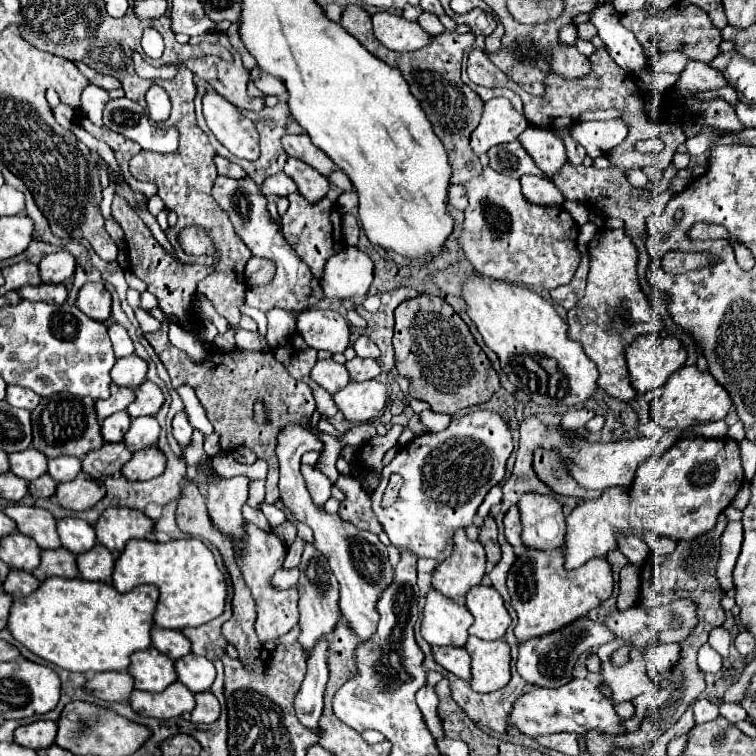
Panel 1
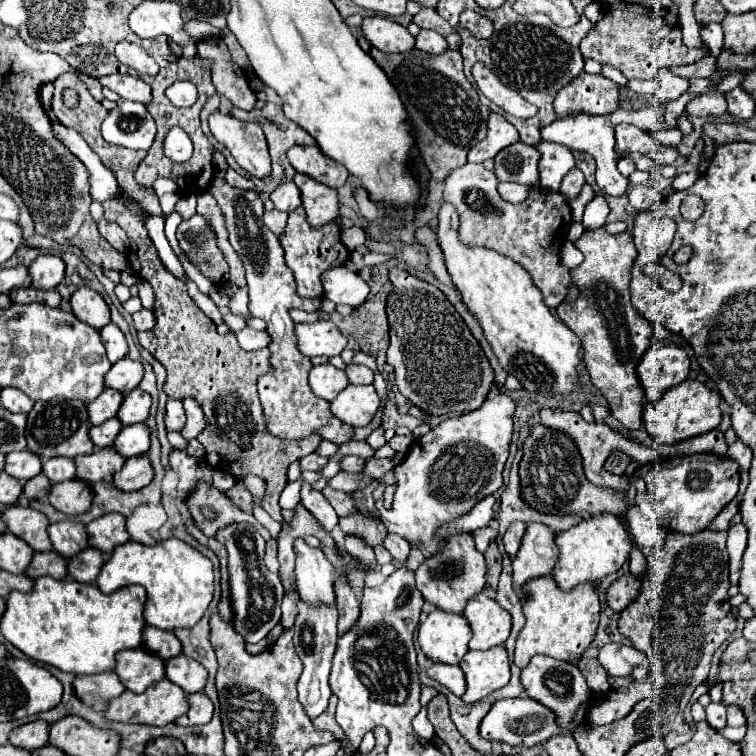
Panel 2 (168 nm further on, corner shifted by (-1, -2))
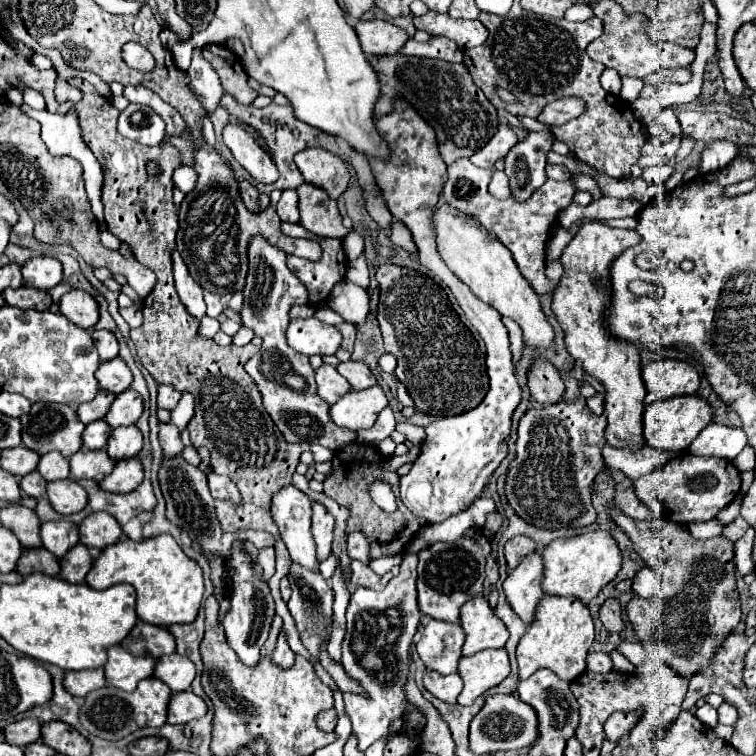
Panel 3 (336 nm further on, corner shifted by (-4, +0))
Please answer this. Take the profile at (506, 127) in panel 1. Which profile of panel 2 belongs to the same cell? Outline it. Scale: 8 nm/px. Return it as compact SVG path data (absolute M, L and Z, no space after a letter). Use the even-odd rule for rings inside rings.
M490 113L488 117L488 133L486 137L476 143L470 153L468 153L468 161L470 163L482 163L486 159L492 159L500 149L512 145L520 141L520 135L516 131L516 127L500 113Z

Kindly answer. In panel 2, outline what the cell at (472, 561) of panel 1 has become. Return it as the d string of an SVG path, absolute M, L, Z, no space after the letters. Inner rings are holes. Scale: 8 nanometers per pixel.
M472 533L454 535L454 539L446 541L442 555L428 557L416 569L416 587L420 589L422 597L432 605L452 613L462 613L470 597L480 593L484 585L486 585L486 563L484 563L484 555L474 545Z

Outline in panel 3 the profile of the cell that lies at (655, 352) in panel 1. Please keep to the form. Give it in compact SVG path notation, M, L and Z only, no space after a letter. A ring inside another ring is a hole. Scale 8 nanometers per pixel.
M659 359L645 365L641 377L647 389L645 405L677 395L695 395L701 381L693 365L675 359Z

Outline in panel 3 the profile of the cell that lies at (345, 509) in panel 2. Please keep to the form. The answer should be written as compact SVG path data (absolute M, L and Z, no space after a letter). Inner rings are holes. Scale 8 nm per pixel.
M351 441L343 447L339 447L335 453L333 453L333 459L331 459L331 465L333 465L333 473L325 479L325 493L335 499L339 505L345 505L347 509L351 509L351 517L347 521L347 529L345 529L345 535L353 533L353 531L359 531L367 537L367 541L371 543L371 553L369 553L369 559L375 559L375 557L381 556L393 556L401 555L406 550L407 546L417 535L417 531L426 525L426 521L419 517L415 517L405 505L399 500L399 476L397 473L391 473L383 469L385 461L389 457L379 453L379 449L371 447L371 445L365 445L365 443L357 443L357 441ZM381 479L390 483L393 492L395 493L398 505L400 504L399 511L389 515L385 513L383 509L377 509L377 505L373 505L373 499L369 497L367 493L367 487L373 483L373 481Z

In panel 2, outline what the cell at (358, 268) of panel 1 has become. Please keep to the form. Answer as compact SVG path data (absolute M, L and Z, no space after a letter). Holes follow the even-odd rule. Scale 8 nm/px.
M346 265L324 271L322 285L324 285L324 297L334 301L336 305L344 303L344 305L360 307L370 293L370 287L360 277L360 273L348 269Z

